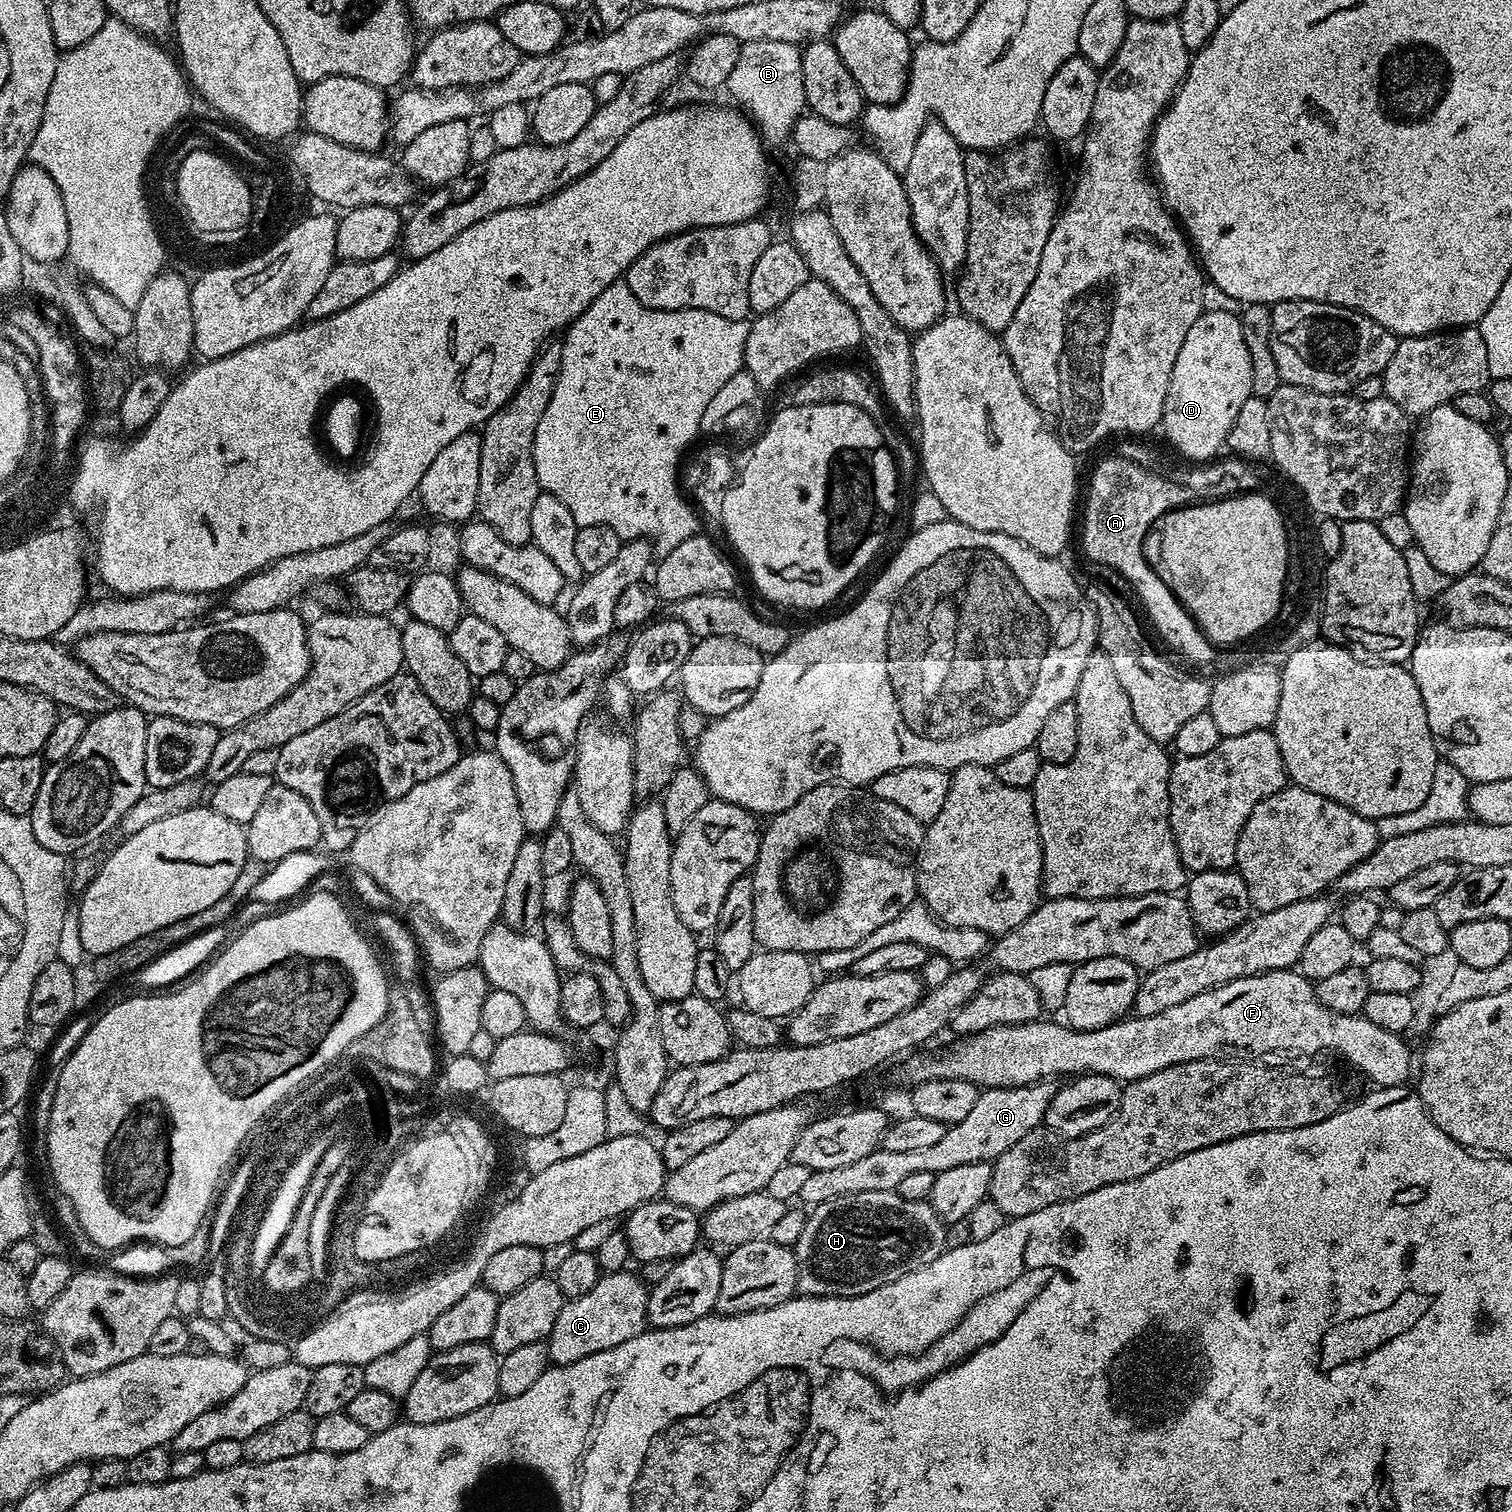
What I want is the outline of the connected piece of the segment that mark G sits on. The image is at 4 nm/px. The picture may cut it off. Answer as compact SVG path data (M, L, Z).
M1055 1079L1039 1080L1033 1084L1023 1084L1017 1088L984 1088L978 1102L974 1102L974 1110L962 1118L962 1122L947 1125L942 1134L942 1142L929 1146L923 1150L914 1150L908 1153L886 1150L883 1146L875 1148L866 1158L858 1158L858 1162L850 1162L847 1166L837 1166L830 1170L812 1172L806 1178L798 1197L799 1203L804 1206L815 1206L822 1202L834 1202L834 1198L842 1198L850 1194L874 1194L875 1192L894 1192L898 1182L903 1182L909 1174L926 1174L927 1172L941 1172L951 1170L954 1166L966 1166L966 1162L991 1162L997 1160L1014 1142L1026 1138L1030 1130L1044 1124L1044 1115L1054 1098L1058 1087Z

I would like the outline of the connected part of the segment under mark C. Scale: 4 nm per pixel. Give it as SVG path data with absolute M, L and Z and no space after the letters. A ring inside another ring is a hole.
M635 1271L605 1272L587 1294L573 1300L565 1299L554 1330L547 1338L548 1359L552 1364L578 1362L578 1358L590 1358L602 1350L622 1346L648 1324L648 1294L650 1288Z

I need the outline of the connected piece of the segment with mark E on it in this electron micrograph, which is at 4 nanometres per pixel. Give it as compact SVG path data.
M623 279L615 280L613 284L606 286L606 290L602 290L602 294L598 294L598 298L594 298L594 302L590 302L590 306L586 306L584 313L573 324L568 325L562 336L562 366L558 374L558 382L554 386L554 394L550 394L550 406L546 406L545 412L542 413L542 422L538 422L538 430L534 434L534 474L538 478L541 489L549 492L554 498L558 498L558 502L562 502L562 506L566 506L566 510L570 510L570 514L574 514L574 522L577 528L582 526L610 526L610 530L614 530L619 534L621 541L651 540L657 557L664 556L670 550L674 550L674 546L679 546L681 542L686 542L686 538L692 536L692 516L688 516L688 508L684 508L684 504L680 504L680 499L676 497L676 488L672 488L672 467L676 465L676 452L680 452L681 446L688 446L688 436L692 436L692 432L696 428L696 420L700 420L700 412L706 411L710 398L714 397L716 391L722 390L722 386L732 375L738 374L744 368L744 351L746 350L748 326L748 320L722 318L722 314L714 314L710 310L683 308L682 310L667 312L657 308L647 308L642 306L642 302L638 302L638 298L634 298L634 290L630 290L630 286Z

